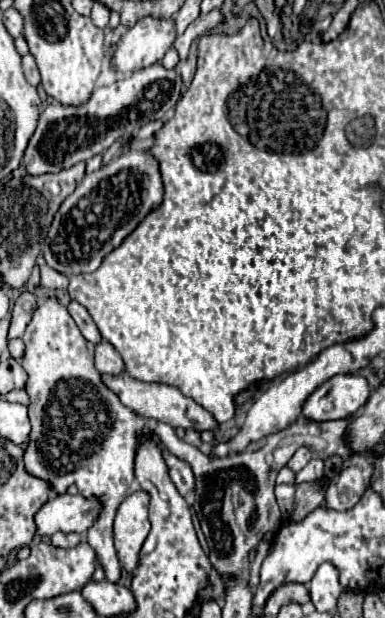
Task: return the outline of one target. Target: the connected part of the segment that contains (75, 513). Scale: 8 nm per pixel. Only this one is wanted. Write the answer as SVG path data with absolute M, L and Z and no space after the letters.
M56 495L46 503L38 515L34 517L38 535L54 535L56 531L62 533L86 533L102 511L102 503L98 497L84 497L84 495Z

